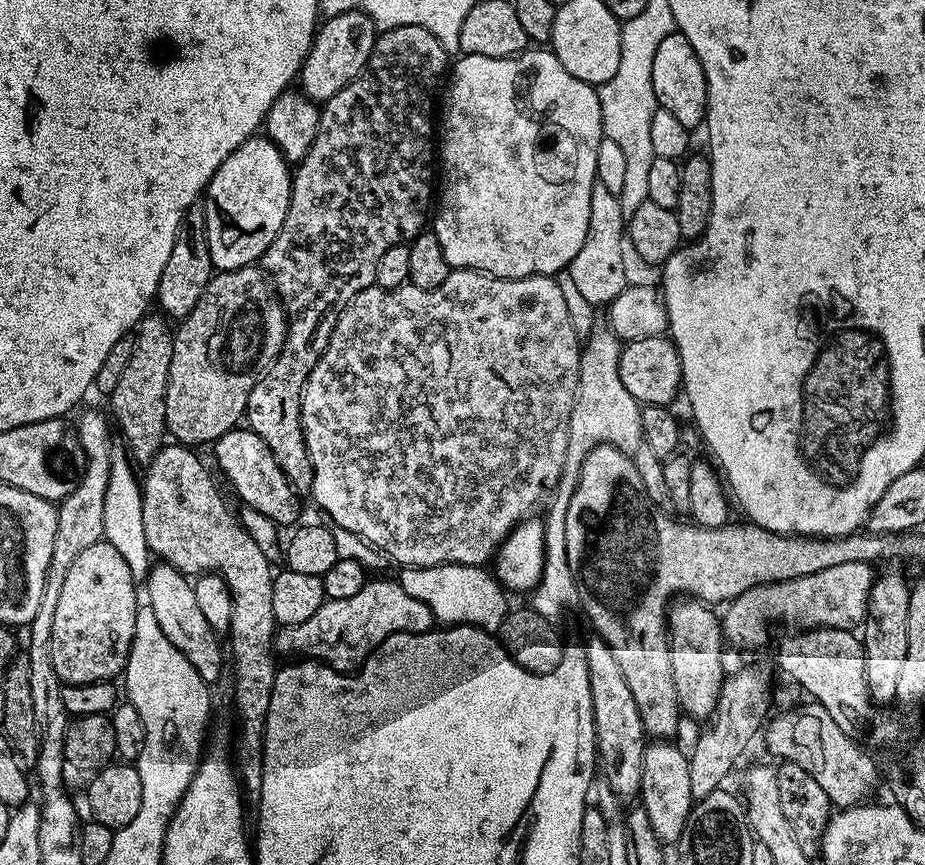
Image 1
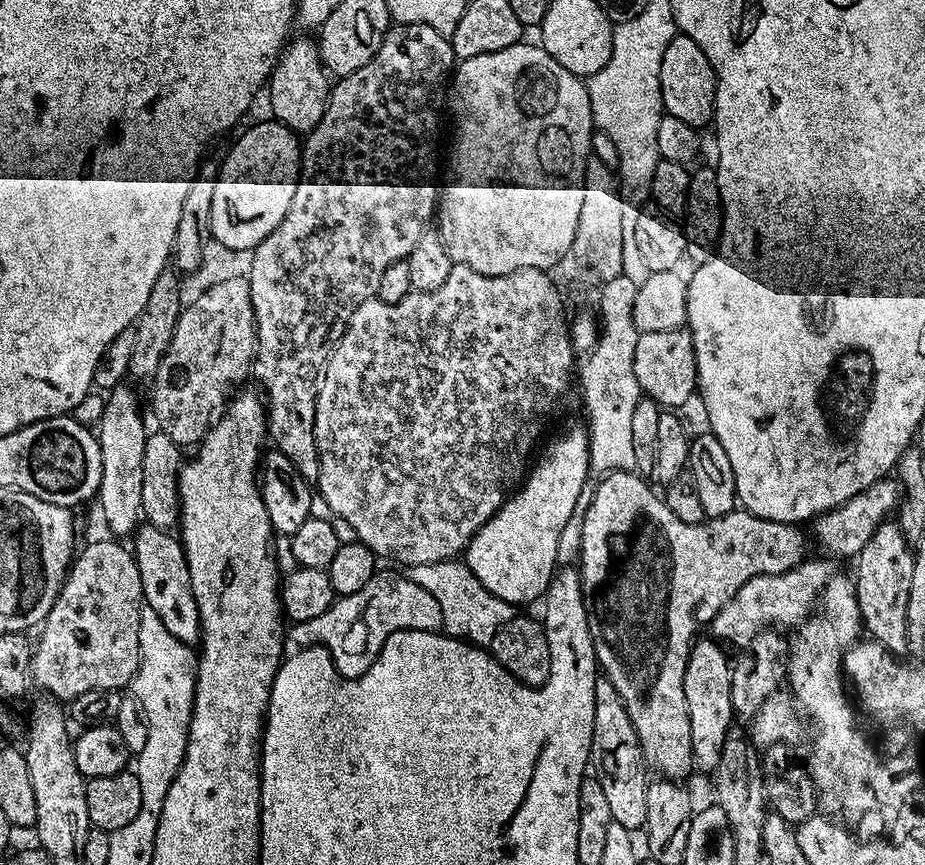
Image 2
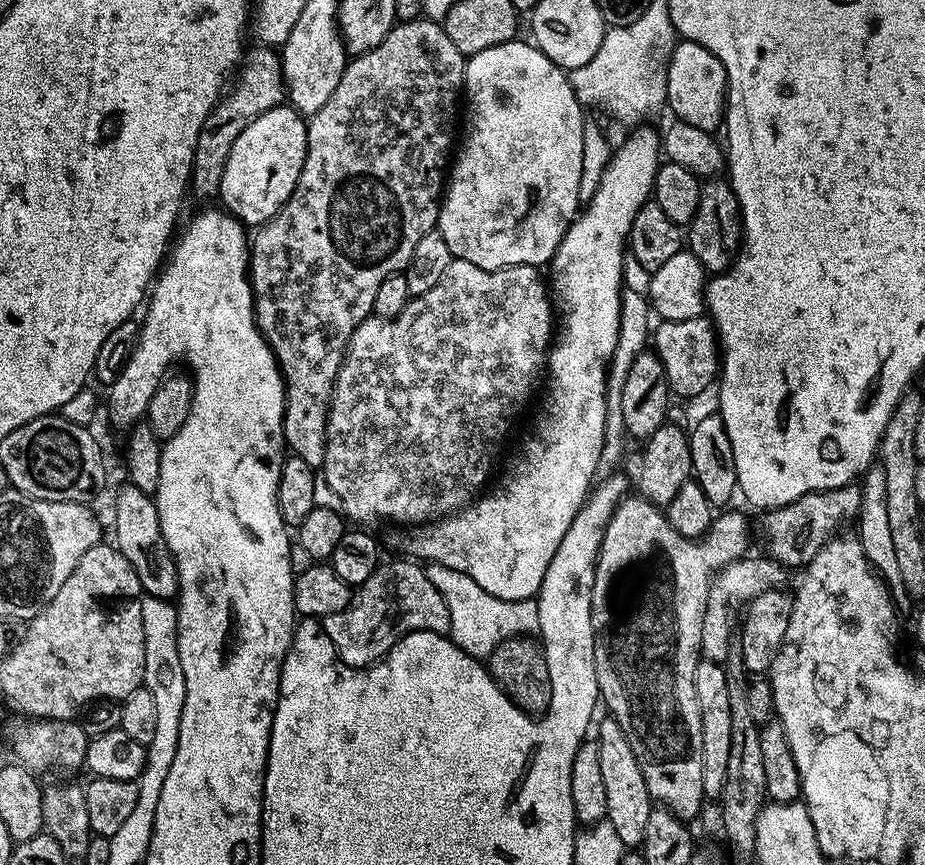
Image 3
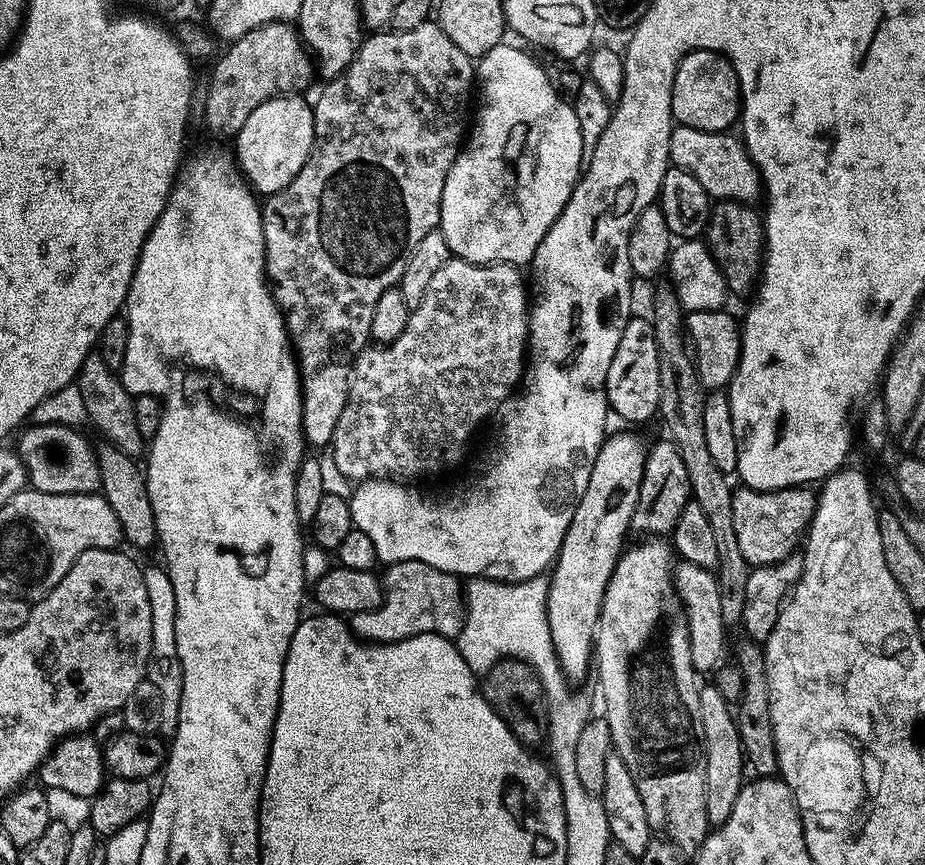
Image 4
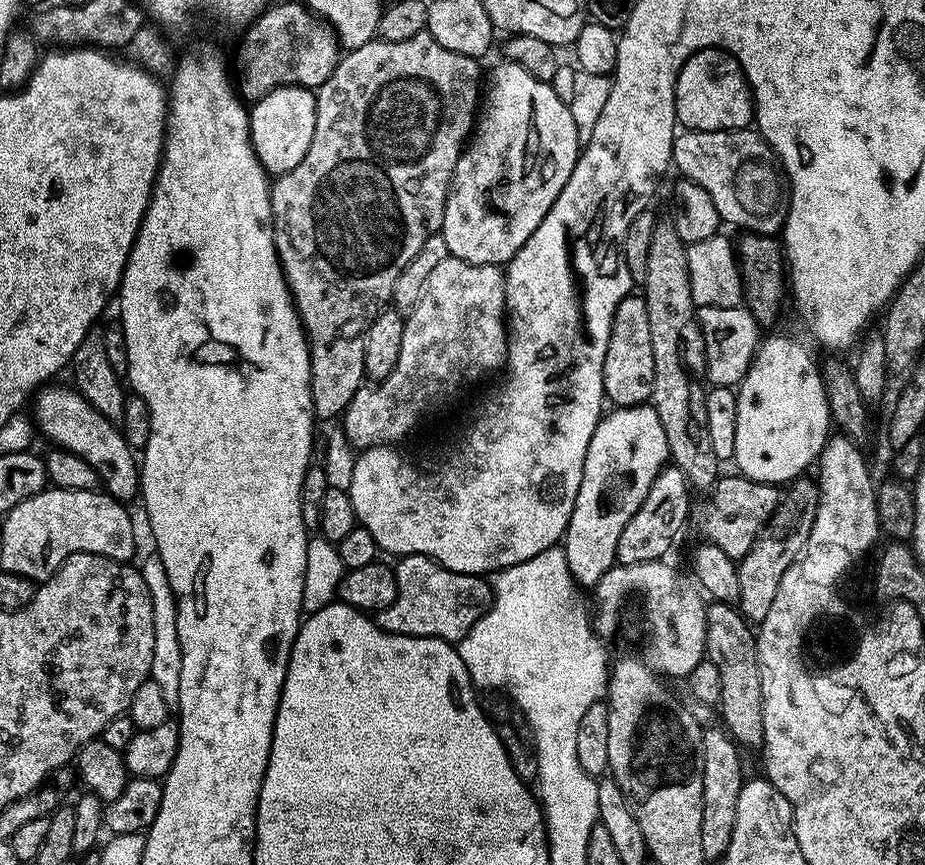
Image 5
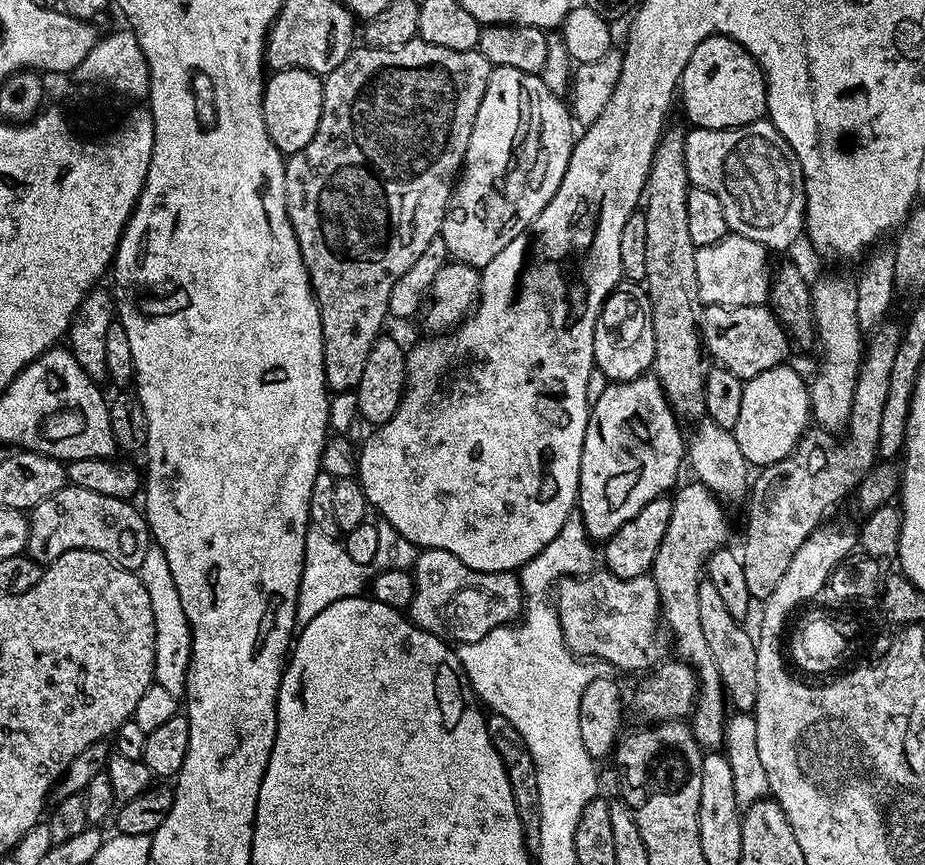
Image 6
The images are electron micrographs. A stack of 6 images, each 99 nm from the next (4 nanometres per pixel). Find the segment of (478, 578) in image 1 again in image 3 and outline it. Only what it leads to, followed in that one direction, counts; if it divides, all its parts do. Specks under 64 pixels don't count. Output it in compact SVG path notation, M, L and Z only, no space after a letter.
M427 563L424 569L430 582L443 594L450 610L450 638L466 654L487 658L499 644L506 642L506 638L526 636L541 627L540 608L535 599L503 600L494 594L486 594L474 578L440 563Z

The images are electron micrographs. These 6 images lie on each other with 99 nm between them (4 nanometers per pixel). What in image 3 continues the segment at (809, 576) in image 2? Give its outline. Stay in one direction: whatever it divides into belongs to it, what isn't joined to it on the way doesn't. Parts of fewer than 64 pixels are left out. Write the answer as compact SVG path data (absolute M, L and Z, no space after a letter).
M745 554L729 564L713 579L712 589L706 602L706 614L702 618L702 646L700 651L703 659L723 664L730 654L730 646L734 642L734 624L732 628L732 611L742 602L749 602L756 596L771 588L781 587L785 582L786 569L778 560L767 554L752 556Z

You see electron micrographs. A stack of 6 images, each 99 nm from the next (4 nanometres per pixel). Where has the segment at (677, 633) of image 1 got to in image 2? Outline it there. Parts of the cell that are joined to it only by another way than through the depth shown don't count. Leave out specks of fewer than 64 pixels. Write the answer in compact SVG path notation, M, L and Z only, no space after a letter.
M697 639L690 650L690 658L686 662L686 710L690 718L690 742L692 758L697 769L708 774L715 773L722 746L726 742L726 734L734 726L734 713L730 702L730 682L732 670L730 656L715 639Z

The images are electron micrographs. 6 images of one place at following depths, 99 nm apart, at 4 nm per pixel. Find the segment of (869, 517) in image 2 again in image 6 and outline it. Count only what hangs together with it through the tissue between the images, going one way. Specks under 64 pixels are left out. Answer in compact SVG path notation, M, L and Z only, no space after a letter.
M681 483L675 489L670 526L666 526L650 575L658 590L663 623L668 623L672 640L676 643L675 655L696 671L698 695L690 716L692 736L700 743L701 749L716 750L724 743L726 697L718 666L714 666L714 654L710 654L710 646L702 635L702 622L698 619L698 586L705 575L710 554L729 543L728 516L716 493L705 484L691 483Z

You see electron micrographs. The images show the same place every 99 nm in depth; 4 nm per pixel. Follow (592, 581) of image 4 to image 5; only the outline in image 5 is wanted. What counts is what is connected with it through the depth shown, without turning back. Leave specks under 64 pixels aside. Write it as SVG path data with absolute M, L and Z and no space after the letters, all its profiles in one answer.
M651 403L636 404L632 408L613 407L611 411L601 415L598 426L590 438L590 446L586 450L586 462L582 470L582 482L578 486L578 498L570 514L568 528L562 537L562 547L566 554L566 562L572 571L572 579L580 586L584 584L595 586L617 563L618 538L622 538L622 530L626 530L626 522L634 518L634 514L648 497L654 478L670 460L666 430L662 430L662 422Z

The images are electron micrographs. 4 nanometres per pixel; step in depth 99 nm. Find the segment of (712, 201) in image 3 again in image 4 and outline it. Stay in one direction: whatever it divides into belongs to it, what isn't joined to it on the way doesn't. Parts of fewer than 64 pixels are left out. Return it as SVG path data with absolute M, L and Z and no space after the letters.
M721 200L713 203L712 213L708 219L708 229L703 234L710 254L722 270L724 281L728 283L728 291L733 297L753 295L760 278L760 269L764 267L764 221L759 211L752 209L753 205L738 200Z

